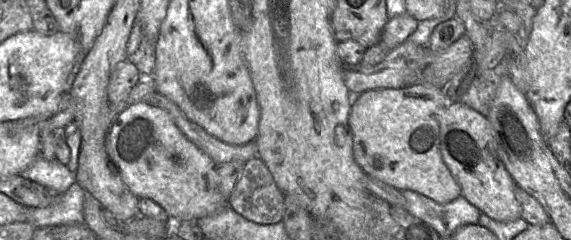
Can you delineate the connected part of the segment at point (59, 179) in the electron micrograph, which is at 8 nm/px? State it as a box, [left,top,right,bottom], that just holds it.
[21,155,76,193]

